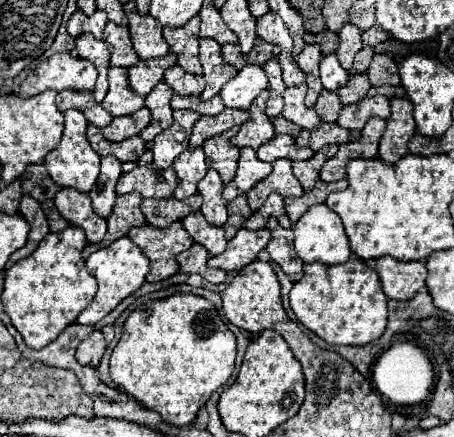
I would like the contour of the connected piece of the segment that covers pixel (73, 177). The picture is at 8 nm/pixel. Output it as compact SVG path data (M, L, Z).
M68 109L64 113L64 135L62 135L62 141L44 159L44 165L46 165L52 181L58 187L72 187L72 189L78 189L82 193L88 193L92 189L92 185L96 183L96 179L98 179L100 155L90 147L90 143L86 139L86 127L88 127L88 121L86 121L82 111Z

